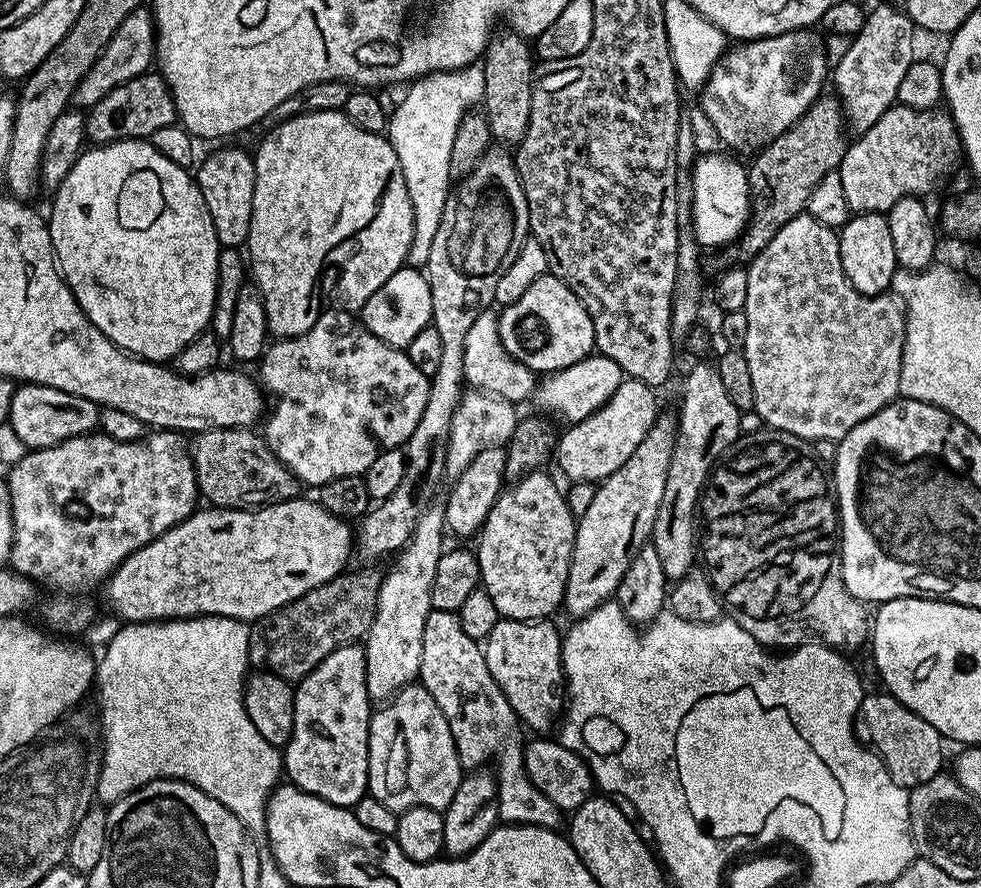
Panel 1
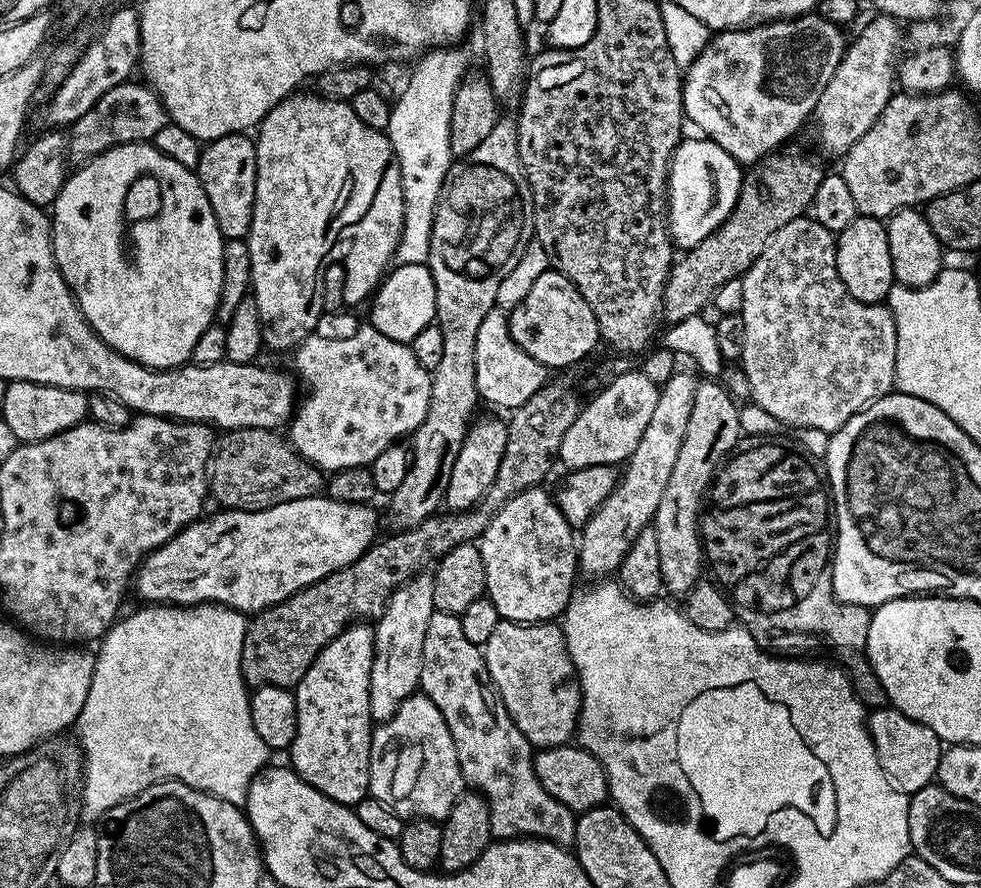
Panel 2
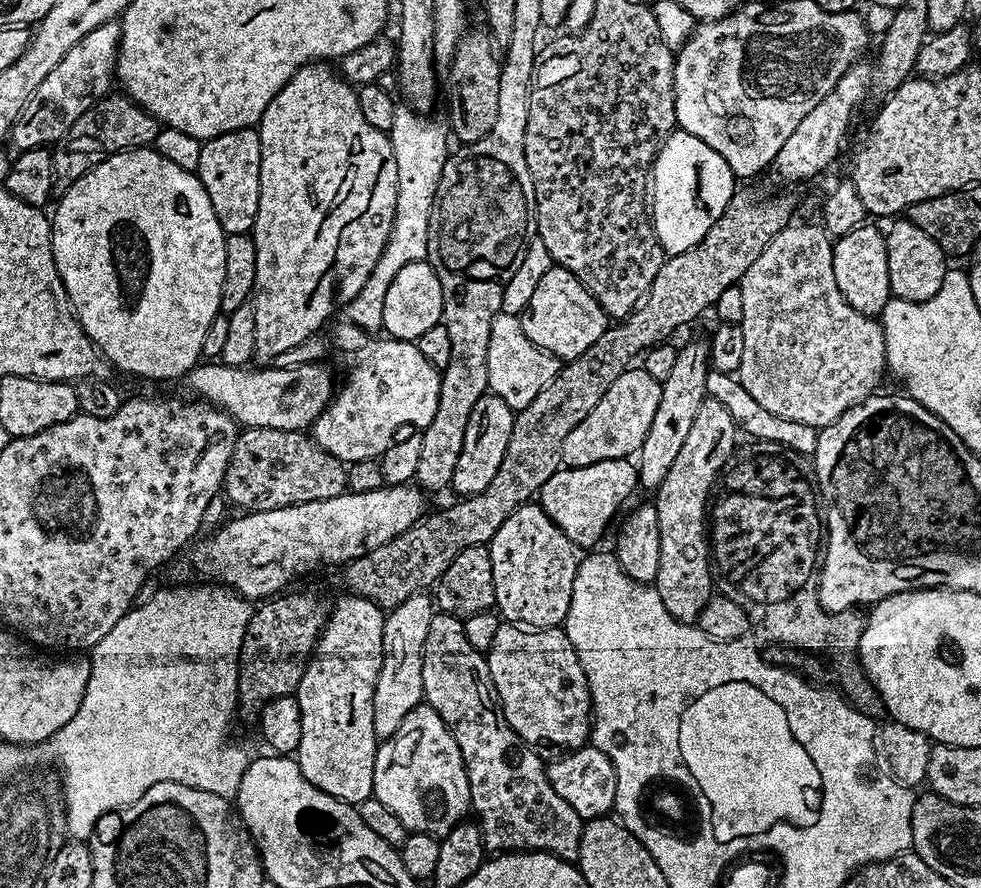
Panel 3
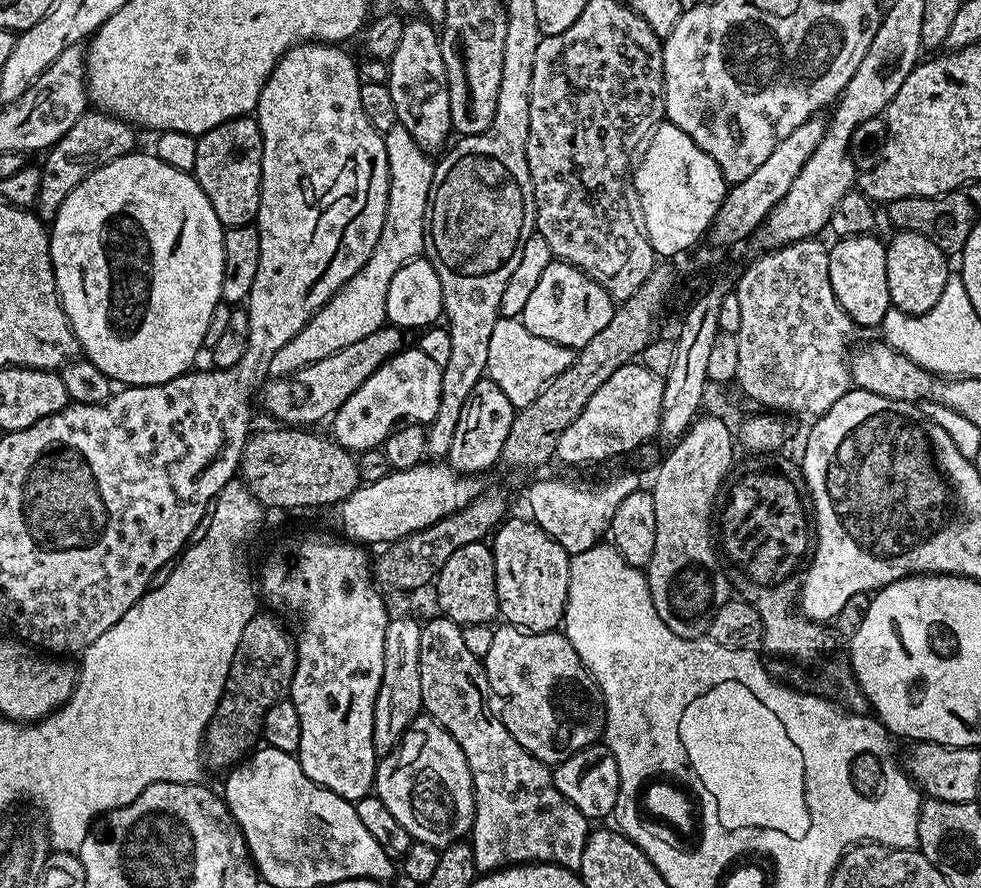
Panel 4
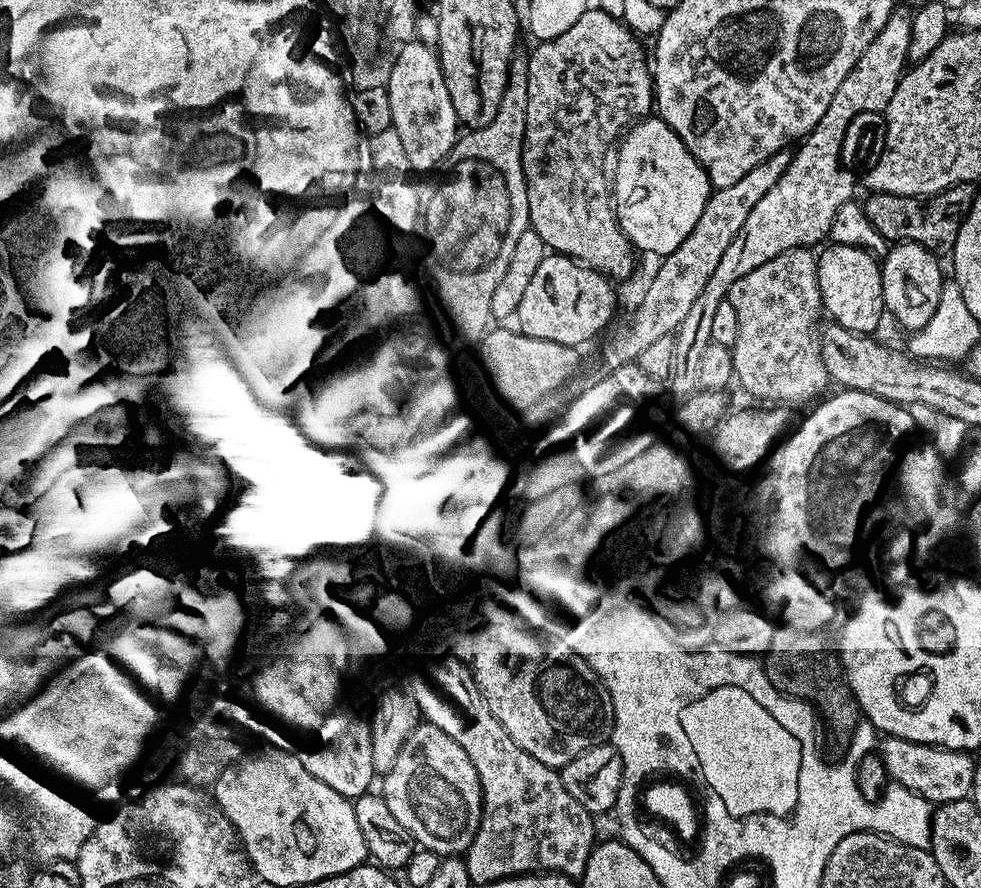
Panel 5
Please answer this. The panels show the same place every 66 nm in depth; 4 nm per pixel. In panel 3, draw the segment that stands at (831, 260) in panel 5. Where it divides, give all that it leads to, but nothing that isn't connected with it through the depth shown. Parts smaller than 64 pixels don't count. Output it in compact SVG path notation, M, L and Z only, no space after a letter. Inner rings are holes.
M865 222L860 227L850 230L850 234L839 237L832 245L834 258L834 279L838 282L838 290L842 290L842 298L854 306L863 316L879 317L880 311L892 296L890 290L890 274L886 258L885 233L875 228L875 223Z

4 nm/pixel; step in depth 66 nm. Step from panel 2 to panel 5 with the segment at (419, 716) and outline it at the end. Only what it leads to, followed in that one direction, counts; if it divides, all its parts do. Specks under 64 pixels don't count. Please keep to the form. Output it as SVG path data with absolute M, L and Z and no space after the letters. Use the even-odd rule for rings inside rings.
M420 723L410 734L410 738L406 738L402 750L398 750L398 758L394 762L394 766L388 772L383 773L382 780L384 780L382 795L386 806L390 806L390 814L394 814L394 818L398 818L398 822L402 822L402 826L406 826L406 830L410 830L410 834L419 847L428 848L431 852L439 852L441 857L467 853L470 842L474 842L474 834L478 834L478 826L480 825L482 785L478 774L474 770L474 762L470 762L470 758L466 758L466 750L462 750L462 746L458 746L458 742L454 742L454 738L450 738L450 734L442 734L442 730L438 730L438 726L433 724Z

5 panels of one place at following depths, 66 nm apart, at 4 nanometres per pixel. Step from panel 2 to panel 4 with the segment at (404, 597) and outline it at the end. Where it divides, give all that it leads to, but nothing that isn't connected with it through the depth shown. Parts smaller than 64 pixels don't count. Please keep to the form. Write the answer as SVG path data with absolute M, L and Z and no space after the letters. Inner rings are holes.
M408 616L389 619L384 639L384 665L382 682L378 686L378 698L374 702L374 746L377 753L388 754L399 745L404 731L421 715L422 678L420 677L420 629L421 621Z

